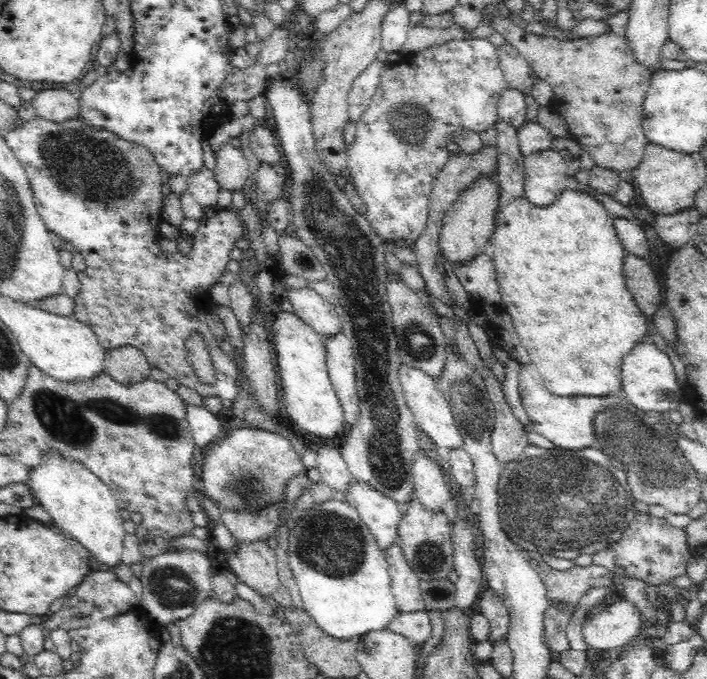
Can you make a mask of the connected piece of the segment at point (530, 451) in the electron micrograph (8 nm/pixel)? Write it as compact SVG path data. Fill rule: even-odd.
M528 445L516 460L510 461L500 470L497 505L498 523L503 535L510 539L514 547L533 557L550 555L572 560L580 554L593 555L608 549L624 536L638 513L627 474L620 468L612 468L612 462L605 452L593 446L578 452L568 452L556 446L544 449Z

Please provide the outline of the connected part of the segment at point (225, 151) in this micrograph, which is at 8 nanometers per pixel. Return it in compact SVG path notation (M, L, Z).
M229 143L220 149L221 153L215 156L215 179L221 190L230 191L232 194L241 191L242 186L248 182L250 175L248 161L242 151Z

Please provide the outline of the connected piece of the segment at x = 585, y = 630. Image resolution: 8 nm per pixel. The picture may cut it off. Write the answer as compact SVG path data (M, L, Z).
M625 600L607 603L604 610L585 617L580 628L589 649L604 651L608 648L618 648L637 636L641 618L634 604Z

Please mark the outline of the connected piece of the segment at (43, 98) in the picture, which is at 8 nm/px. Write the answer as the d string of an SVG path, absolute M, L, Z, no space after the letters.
M70 88L64 90L41 89L31 100L38 117L62 124L80 118L81 106L78 93Z

